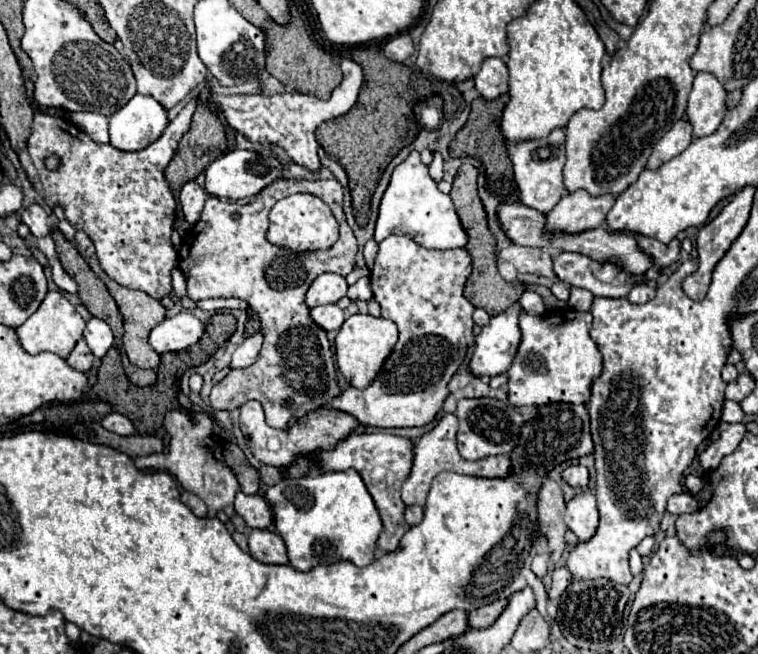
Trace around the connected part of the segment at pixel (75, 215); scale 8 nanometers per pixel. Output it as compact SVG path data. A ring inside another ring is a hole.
M197 98L169 122L159 140L137 152L97 144L71 122L41 112L35 114L27 142L47 200L61 206L69 224L93 240L95 254L107 276L121 286L143 290L155 300L171 294L171 270L177 266L177 252L169 240L175 220L175 198L163 170L177 152L179 138L189 130L195 106ZM49 154L61 156L61 166L55 172L43 166L43 156Z

